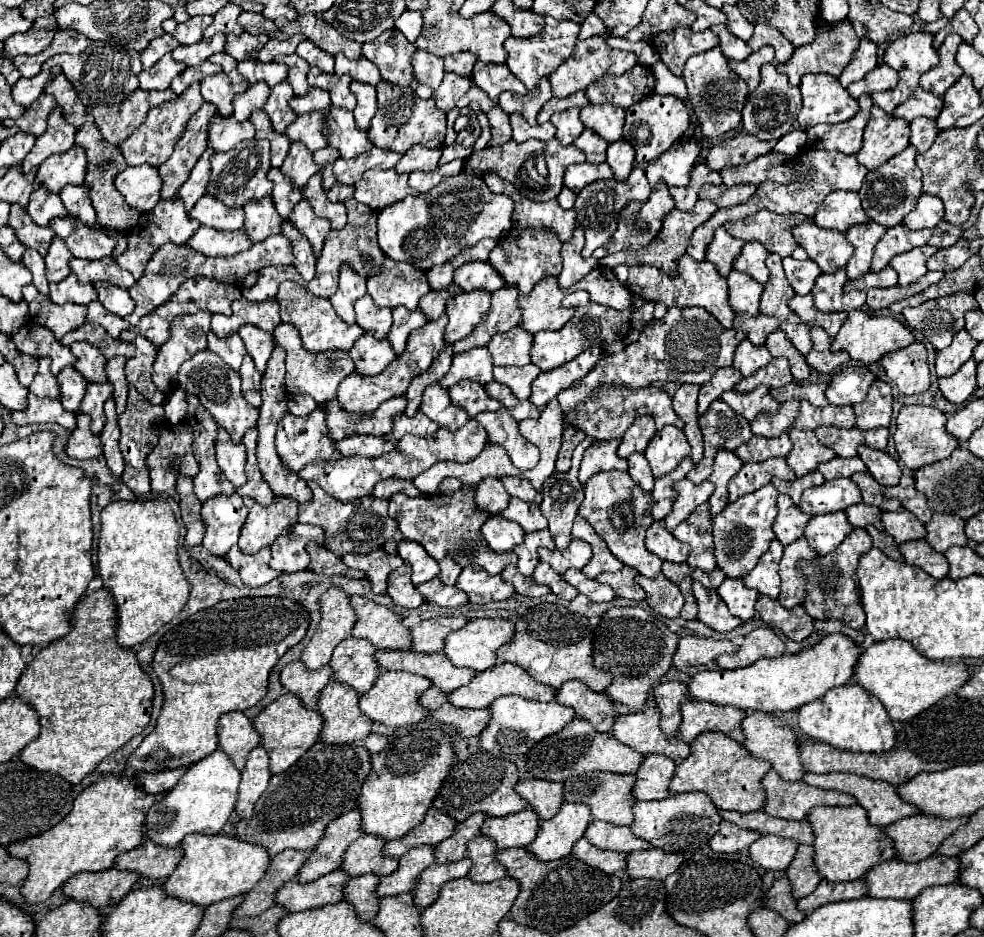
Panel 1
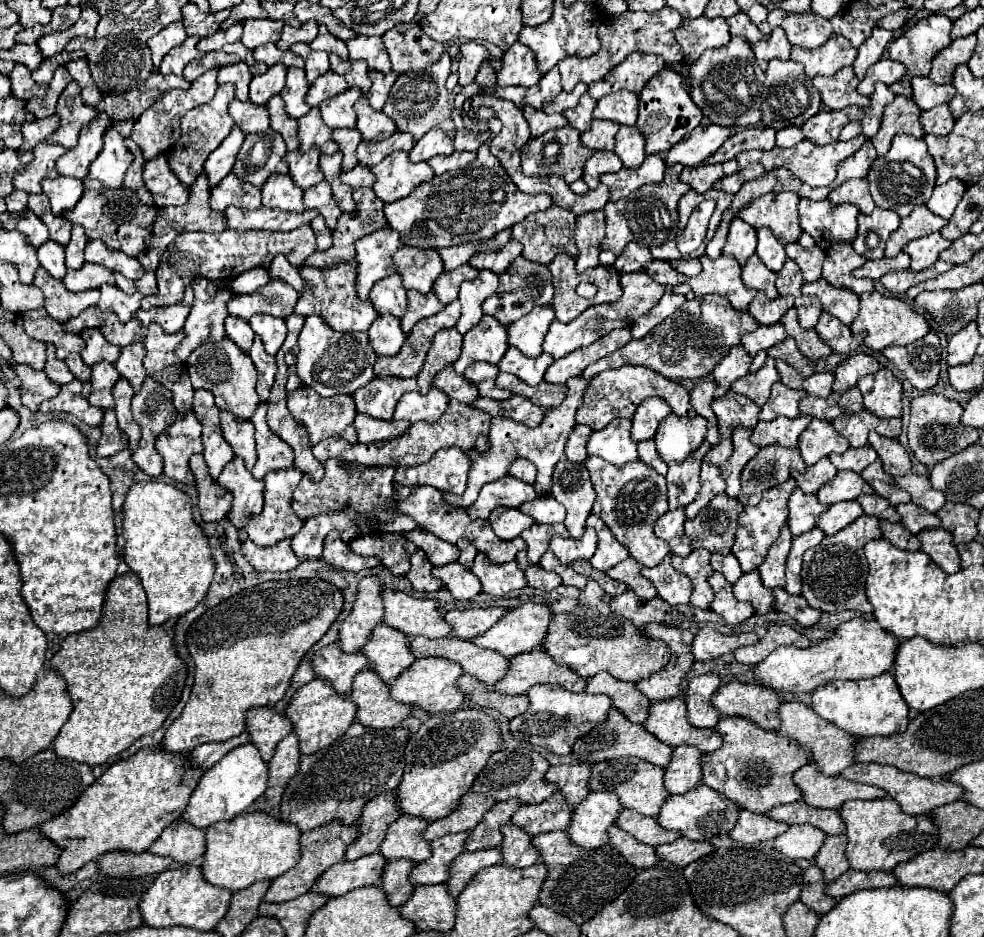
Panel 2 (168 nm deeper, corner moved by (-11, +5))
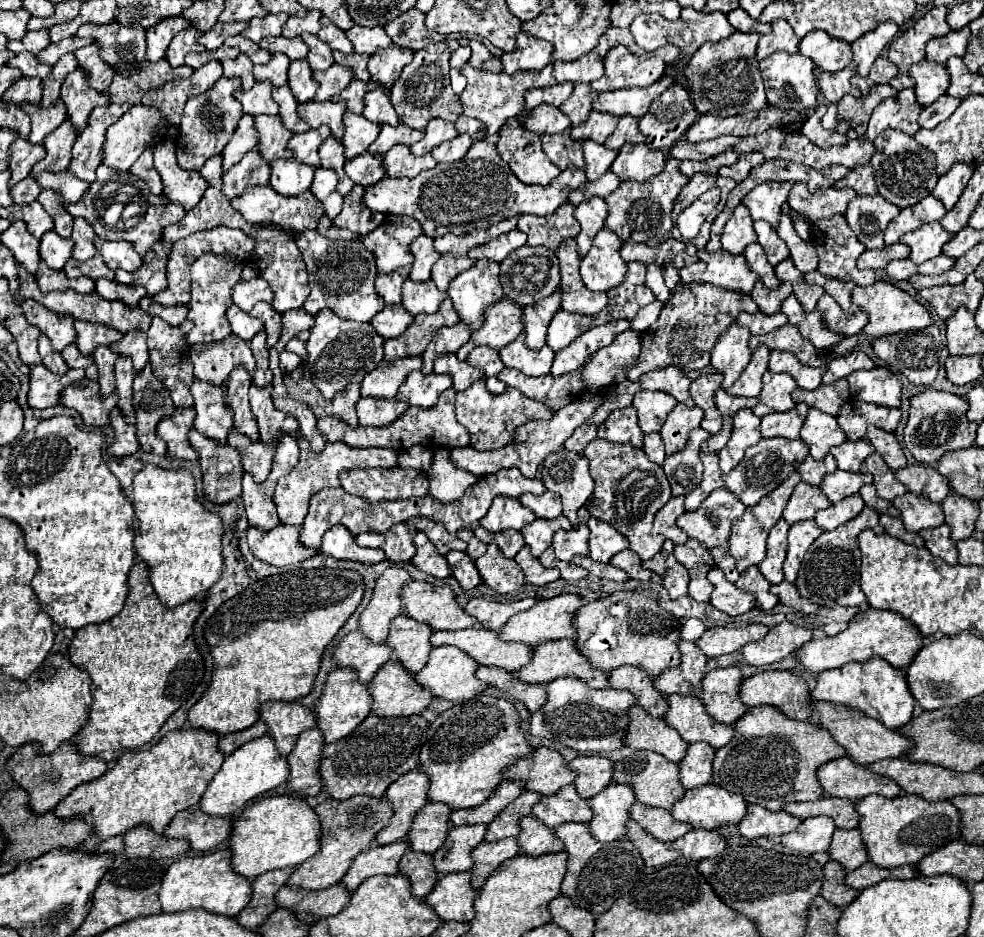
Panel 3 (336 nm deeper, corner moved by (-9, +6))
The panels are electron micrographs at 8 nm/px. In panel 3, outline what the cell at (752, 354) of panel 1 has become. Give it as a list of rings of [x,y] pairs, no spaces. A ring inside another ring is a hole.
[[[740,312],[736,322],[738,322],[738,326],[746,326],[752,334],[762,336],[762,334],[770,334],[770,332],[782,328],[788,320],[782,312],[776,312],[774,316],[762,316],[762,312],[758,312],[758,314],[746,314],[746,312],[742,314]]]

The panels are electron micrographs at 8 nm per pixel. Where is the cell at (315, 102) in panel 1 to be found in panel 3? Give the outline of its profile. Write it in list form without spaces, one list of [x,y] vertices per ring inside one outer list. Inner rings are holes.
[[[332,64],[324,72],[314,72],[314,80],[318,82],[318,92],[314,96],[314,102],[324,102],[340,94],[350,84],[352,76],[348,68],[342,68],[340,64]]]

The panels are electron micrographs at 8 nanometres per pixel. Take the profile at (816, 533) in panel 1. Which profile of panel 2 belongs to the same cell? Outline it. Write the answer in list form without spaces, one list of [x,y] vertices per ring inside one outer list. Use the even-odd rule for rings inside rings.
[[[848,501],[848,503],[836,503],[832,507],[828,507],[828,511],[824,511],[818,519],[818,527],[826,533],[826,535],[834,535],[840,529],[844,529],[846,525],[854,523],[860,515],[862,515],[862,507],[858,501]]]

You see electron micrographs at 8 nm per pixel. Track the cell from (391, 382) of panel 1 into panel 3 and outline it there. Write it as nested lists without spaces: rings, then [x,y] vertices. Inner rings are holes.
[[[446,298],[440,306],[438,312],[434,314],[422,314],[416,316],[414,322],[406,328],[406,332],[394,340],[384,342],[384,358],[386,360],[398,360],[398,358],[412,358],[420,356],[432,336],[436,334],[438,328],[442,326],[454,326],[458,324],[458,314],[452,306],[452,300]]]

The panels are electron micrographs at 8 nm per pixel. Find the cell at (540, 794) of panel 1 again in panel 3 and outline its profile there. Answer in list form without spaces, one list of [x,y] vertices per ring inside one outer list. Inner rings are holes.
[[[578,756],[576,760],[566,764],[568,770],[576,772],[576,792],[586,800],[596,796],[610,784],[614,770],[612,766],[614,764],[604,756]]]

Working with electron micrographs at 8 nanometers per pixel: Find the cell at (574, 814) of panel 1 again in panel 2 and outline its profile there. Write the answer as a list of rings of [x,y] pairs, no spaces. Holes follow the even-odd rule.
[[[592,791],[572,815],[570,839],[584,849],[598,849],[608,843],[608,829],[616,823],[622,805],[616,793]]]

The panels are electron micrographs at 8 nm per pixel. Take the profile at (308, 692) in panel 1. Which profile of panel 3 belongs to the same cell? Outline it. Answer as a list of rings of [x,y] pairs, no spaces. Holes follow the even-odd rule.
[[[358,630],[344,636],[336,650],[334,650],[334,662],[340,668],[352,668],[358,674],[360,684],[368,684],[376,670],[392,658],[392,652],[384,644],[370,644]]]

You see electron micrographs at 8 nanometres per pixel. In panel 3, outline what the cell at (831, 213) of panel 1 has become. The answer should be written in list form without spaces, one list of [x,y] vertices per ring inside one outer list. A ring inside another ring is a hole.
[[[864,164],[860,168],[854,168],[850,172],[850,176],[838,180],[834,184],[834,188],[854,188],[858,192],[858,196],[876,196],[876,182],[874,182],[874,172],[870,168],[870,164]]]

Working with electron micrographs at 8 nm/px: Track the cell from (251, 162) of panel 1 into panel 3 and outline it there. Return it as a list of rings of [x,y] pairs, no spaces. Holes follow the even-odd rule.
[[[256,116],[254,126],[258,132],[258,150],[266,162],[292,158],[292,152],[286,148],[292,132],[282,126],[278,116]]]

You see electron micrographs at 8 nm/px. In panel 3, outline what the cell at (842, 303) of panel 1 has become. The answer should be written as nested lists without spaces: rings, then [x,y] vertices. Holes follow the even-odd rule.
[[[834,216],[834,220],[812,222],[812,234],[814,234],[814,246],[818,250],[818,272],[822,272],[824,276],[836,278],[840,282],[854,282],[858,286],[872,286],[876,282],[874,272],[870,272],[870,270],[860,272],[856,268],[856,260],[866,248],[862,248],[862,244],[858,244],[858,238],[854,236],[854,232],[850,232],[844,216]]]

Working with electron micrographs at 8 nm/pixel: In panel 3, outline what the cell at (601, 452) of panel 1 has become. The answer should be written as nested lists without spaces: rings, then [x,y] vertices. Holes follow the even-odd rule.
[[[634,408],[618,410],[610,414],[610,420],[598,428],[598,438],[614,442],[614,444],[632,444],[634,448],[642,448],[642,432],[636,420]]]

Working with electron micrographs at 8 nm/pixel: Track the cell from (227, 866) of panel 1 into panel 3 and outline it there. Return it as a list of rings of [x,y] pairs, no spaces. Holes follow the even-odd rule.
[[[270,796],[262,798],[242,810],[238,818],[232,818],[232,832],[230,832],[230,864],[236,874],[252,880],[270,870],[282,868],[296,868],[310,856],[314,856],[320,848],[320,820],[316,812],[300,798],[292,796]]]

